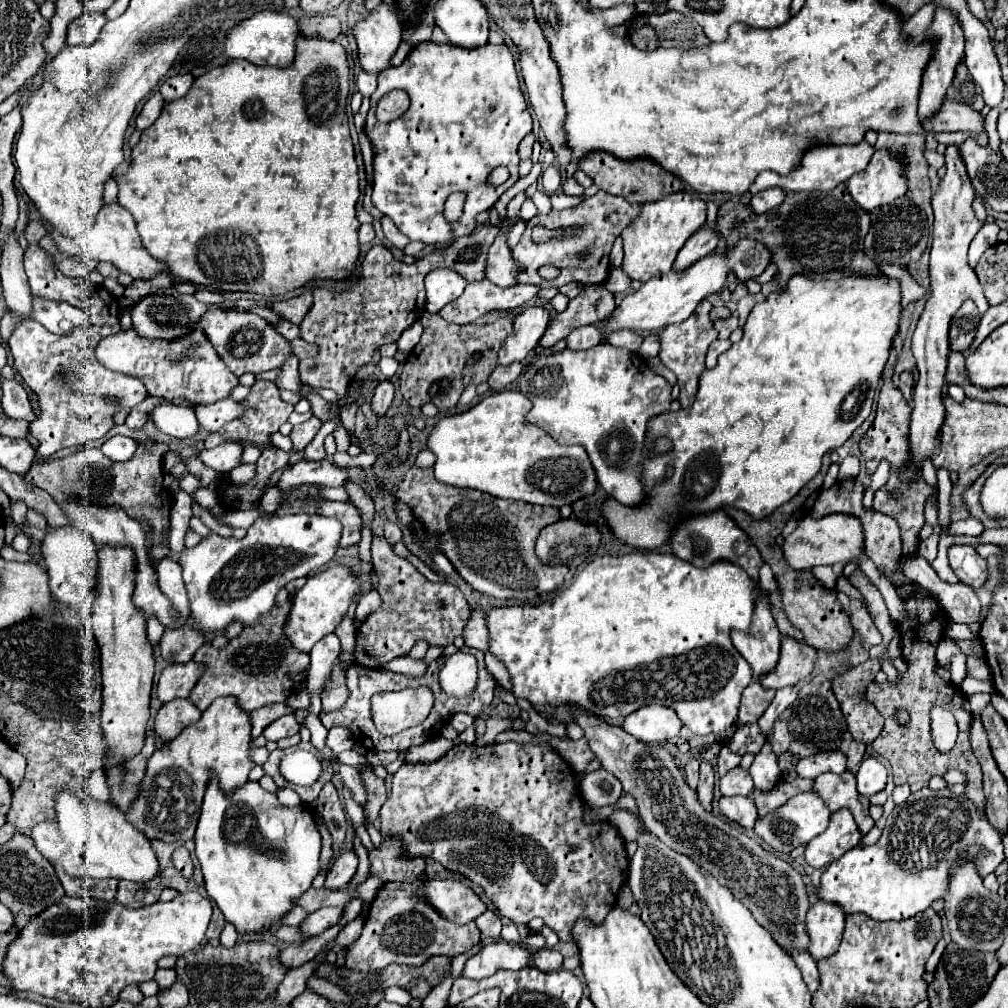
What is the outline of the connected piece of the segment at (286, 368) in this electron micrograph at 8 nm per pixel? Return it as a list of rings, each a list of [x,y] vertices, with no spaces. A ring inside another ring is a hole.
[[[290,357],[290,361],[286,361],[286,365],[282,365],[282,373],[276,379],[276,385],[280,385],[280,389],[290,389],[294,393],[298,393],[300,389],[300,377],[298,377],[298,359]]]

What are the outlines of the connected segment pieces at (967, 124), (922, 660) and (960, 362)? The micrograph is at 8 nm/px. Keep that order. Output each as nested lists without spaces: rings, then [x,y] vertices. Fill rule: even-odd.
[[[946,99],[940,113],[924,121],[922,127],[928,131],[962,131],[962,133],[968,133],[978,145],[986,147],[988,133],[984,129],[984,123],[986,123],[986,117],[982,117],[972,107]]]
[[[918,591],[918,593],[914,593],[914,597],[904,599],[904,605],[906,605],[908,617],[898,623],[898,631],[902,637],[902,659],[906,661],[908,669],[898,677],[898,681],[884,681],[884,683],[872,681],[868,685],[868,689],[864,691],[864,699],[872,701],[872,705],[884,717],[884,729],[882,729],[880,737],[872,743],[872,747],[878,755],[882,755],[890,761],[896,785],[908,783],[912,791],[920,791],[922,787],[928,785],[928,781],[934,775],[944,775],[950,769],[958,769],[968,775],[966,797],[970,797],[976,805],[984,805],[986,801],[984,801],[984,793],[982,793],[982,771],[980,771],[978,759],[972,753],[970,733],[968,733],[968,729],[972,727],[972,713],[964,711],[964,707],[962,707],[966,701],[966,695],[950,681],[940,679],[936,675],[936,647],[944,639],[948,617],[942,611],[942,607],[938,605],[938,601],[930,593],[924,593],[924,591]],[[932,707],[944,707],[944,709],[952,711],[956,717],[958,729],[960,729],[956,747],[952,747],[946,753],[942,753],[934,747],[932,729],[930,729]],[[898,709],[904,709],[910,715],[908,725],[900,725],[896,721]]]
[[[954,351],[950,353],[946,381],[952,381],[954,385],[960,385],[960,387],[970,387],[968,377],[964,377],[964,361],[966,361],[966,357],[962,353],[954,353]]]

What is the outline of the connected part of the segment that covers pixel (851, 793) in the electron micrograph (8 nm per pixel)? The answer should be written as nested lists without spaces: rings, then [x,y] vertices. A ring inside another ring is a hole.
[[[844,771],[840,775],[834,773],[824,773],[820,777],[816,777],[814,781],[814,791],[820,793],[820,797],[824,799],[824,803],[830,809],[850,809],[850,813],[854,815],[858,829],[862,833],[870,831],[874,827],[874,819],[868,813],[868,799],[862,797],[856,791],[856,777],[850,771]]]

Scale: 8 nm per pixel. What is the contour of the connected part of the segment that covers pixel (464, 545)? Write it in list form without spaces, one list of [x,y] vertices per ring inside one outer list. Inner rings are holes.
[[[412,467],[400,487],[396,489],[396,497],[406,503],[412,513],[424,523],[424,527],[430,533],[442,535],[442,551],[452,561],[456,571],[464,577],[466,583],[470,583],[478,593],[490,595],[496,599],[514,599],[514,601],[526,601],[536,595],[554,593],[562,587],[564,575],[568,573],[568,567],[550,567],[540,563],[540,559],[534,555],[534,543],[542,527],[556,523],[560,519],[560,513],[556,507],[544,507],[544,505],[532,505],[526,501],[508,501],[498,499],[482,491],[472,489],[460,489],[450,487],[440,481],[436,481],[432,469],[418,469]]]

